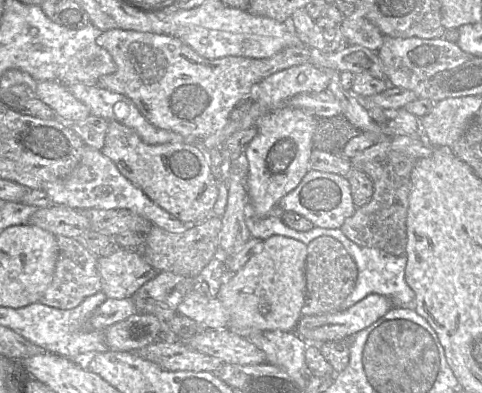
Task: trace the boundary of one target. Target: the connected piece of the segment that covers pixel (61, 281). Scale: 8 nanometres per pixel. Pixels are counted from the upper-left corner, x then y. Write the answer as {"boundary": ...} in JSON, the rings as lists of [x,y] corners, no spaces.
{"boundary":[[[56,236],[59,248],[55,274],[52,283],[43,294],[40,302],[59,309],[75,308],[84,299],[102,291],[98,272],[98,257],[85,248],[76,238]]]}

